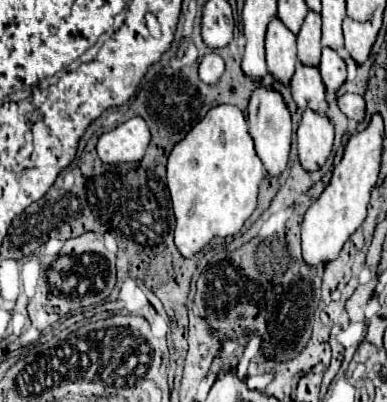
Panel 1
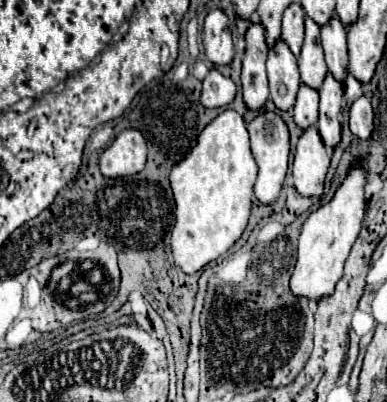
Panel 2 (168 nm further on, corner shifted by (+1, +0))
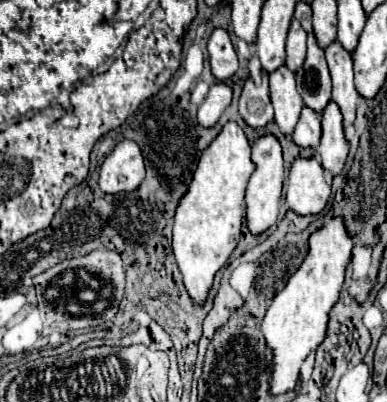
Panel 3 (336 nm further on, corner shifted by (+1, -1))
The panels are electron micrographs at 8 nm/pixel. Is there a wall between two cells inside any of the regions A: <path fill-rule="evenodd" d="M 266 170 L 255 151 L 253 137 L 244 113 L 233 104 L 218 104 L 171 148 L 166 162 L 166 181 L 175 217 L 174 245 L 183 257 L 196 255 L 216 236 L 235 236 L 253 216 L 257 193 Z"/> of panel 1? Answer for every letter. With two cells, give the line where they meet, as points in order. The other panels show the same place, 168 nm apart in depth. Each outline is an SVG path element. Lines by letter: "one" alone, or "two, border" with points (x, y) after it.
A: one

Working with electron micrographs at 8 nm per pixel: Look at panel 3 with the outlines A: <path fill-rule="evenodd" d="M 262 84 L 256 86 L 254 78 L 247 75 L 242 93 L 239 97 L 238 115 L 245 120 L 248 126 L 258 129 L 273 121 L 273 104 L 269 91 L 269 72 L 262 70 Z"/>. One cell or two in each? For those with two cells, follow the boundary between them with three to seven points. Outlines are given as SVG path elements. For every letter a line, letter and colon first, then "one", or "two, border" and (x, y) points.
A: one

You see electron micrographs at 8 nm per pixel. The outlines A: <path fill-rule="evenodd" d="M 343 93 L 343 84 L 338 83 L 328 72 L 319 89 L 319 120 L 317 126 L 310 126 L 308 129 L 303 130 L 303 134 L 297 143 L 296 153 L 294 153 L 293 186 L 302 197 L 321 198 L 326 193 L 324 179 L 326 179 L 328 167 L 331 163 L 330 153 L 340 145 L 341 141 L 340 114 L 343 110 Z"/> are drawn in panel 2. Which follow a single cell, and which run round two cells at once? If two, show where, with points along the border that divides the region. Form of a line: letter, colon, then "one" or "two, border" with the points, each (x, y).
A: two, border (317, 126), (317, 132), (323, 144), (330, 151)

